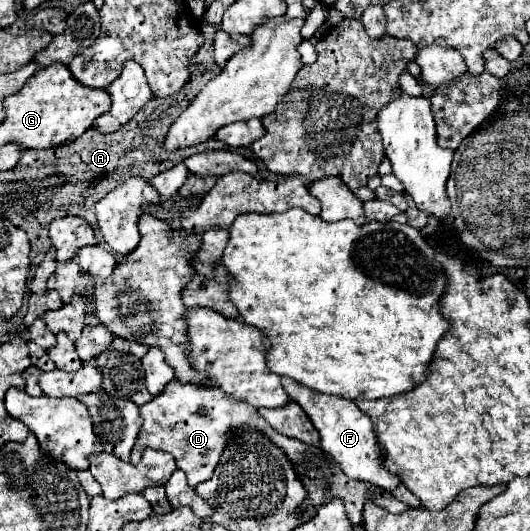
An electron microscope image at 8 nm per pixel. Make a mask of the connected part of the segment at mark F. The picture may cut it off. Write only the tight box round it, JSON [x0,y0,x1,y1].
[281,377,401,491]

